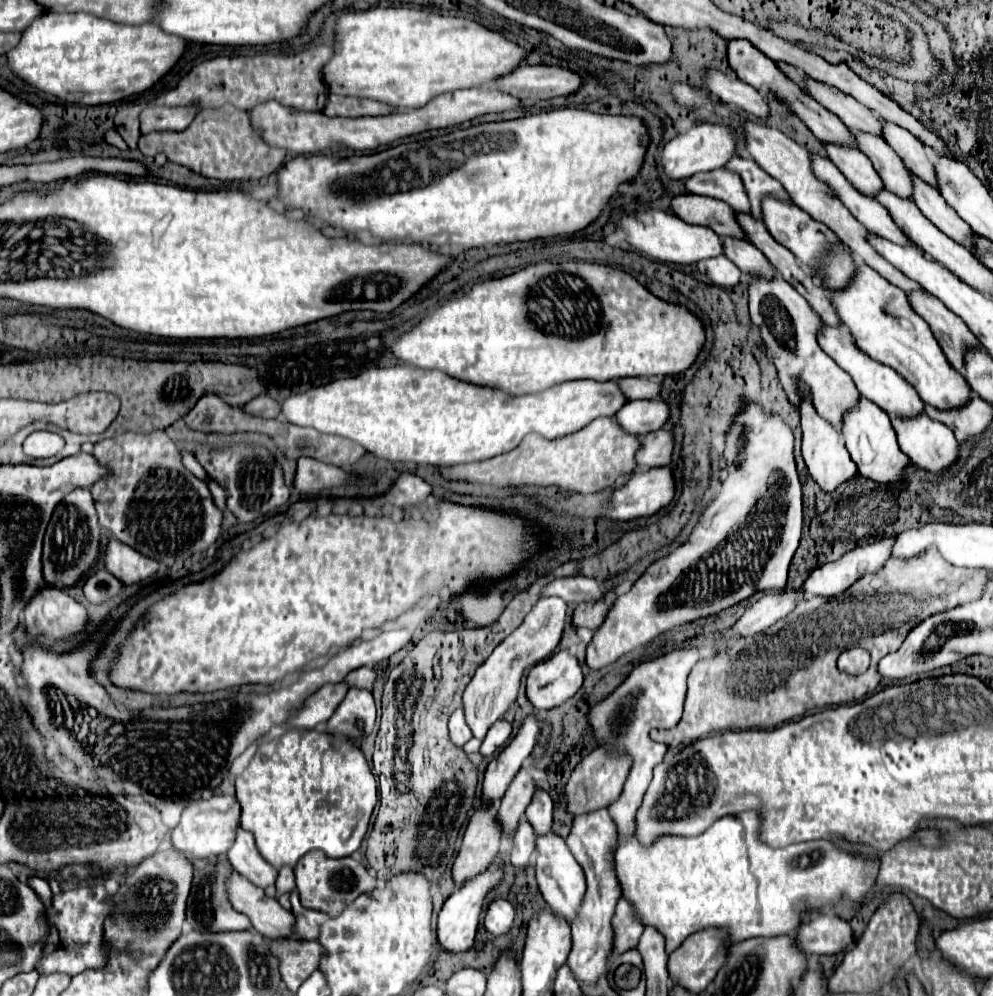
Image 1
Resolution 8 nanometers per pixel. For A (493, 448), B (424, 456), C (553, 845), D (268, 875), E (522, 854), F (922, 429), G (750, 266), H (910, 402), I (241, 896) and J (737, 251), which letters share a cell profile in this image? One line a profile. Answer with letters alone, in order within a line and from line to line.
A B
C
D
E
F
G J
H
I

